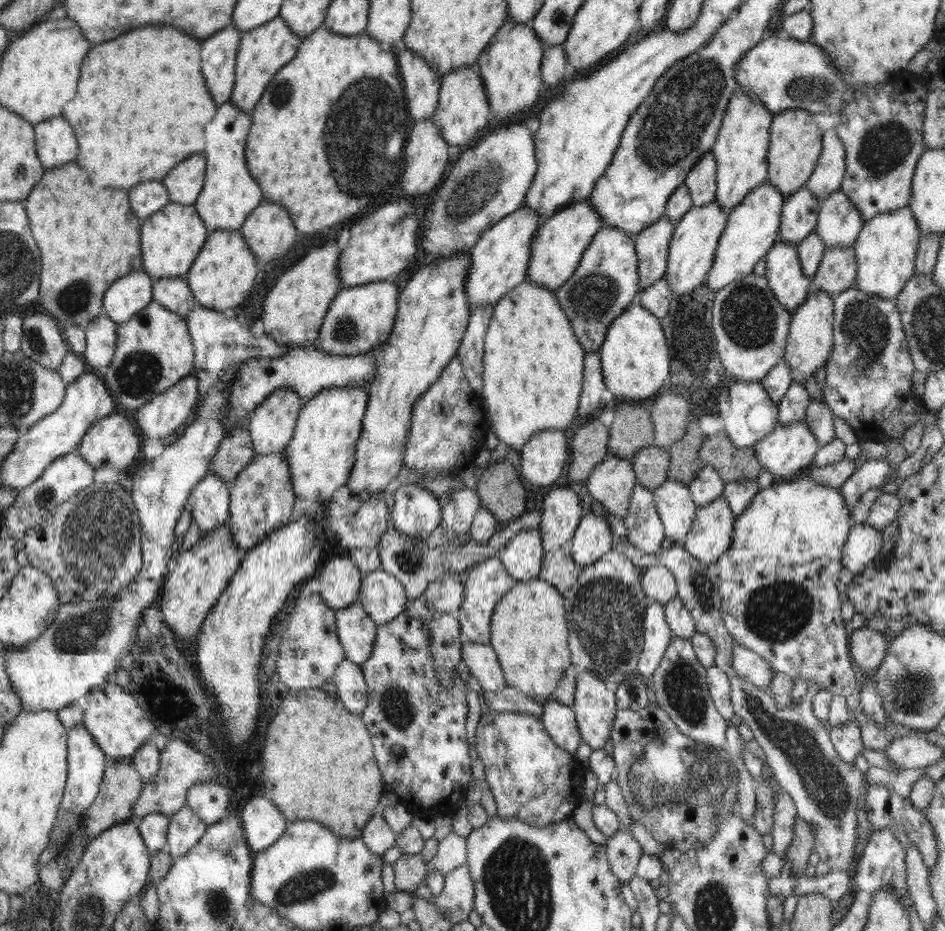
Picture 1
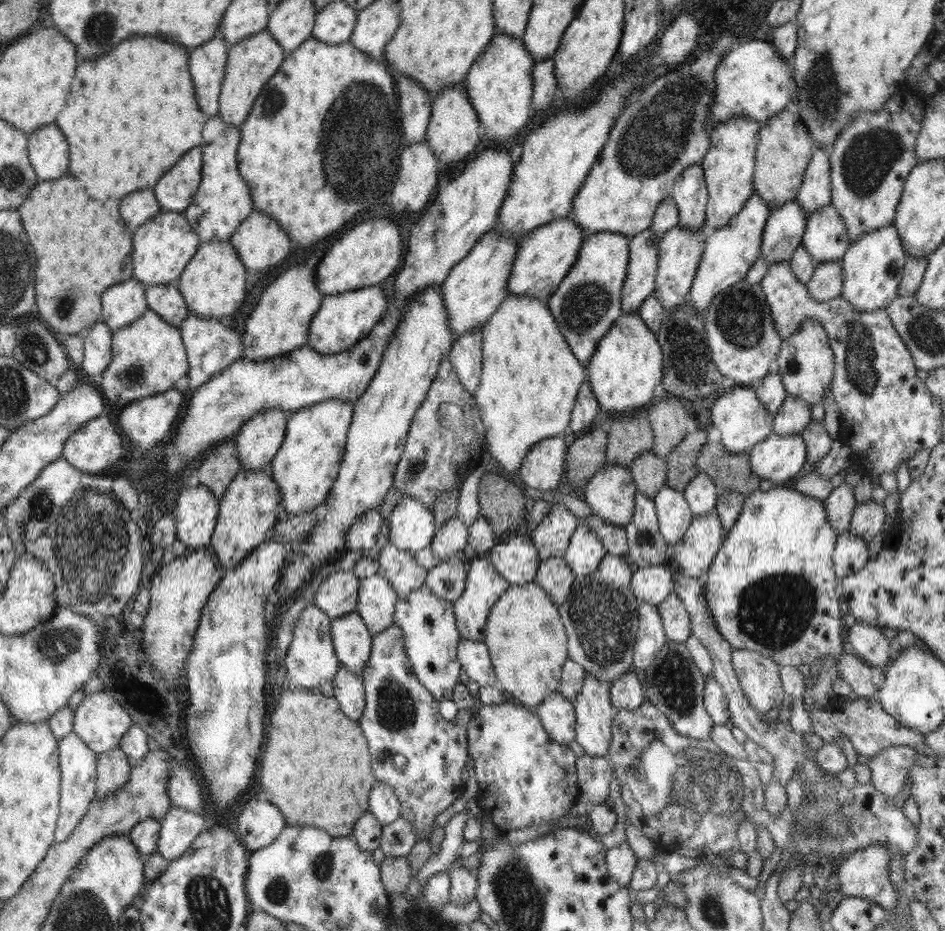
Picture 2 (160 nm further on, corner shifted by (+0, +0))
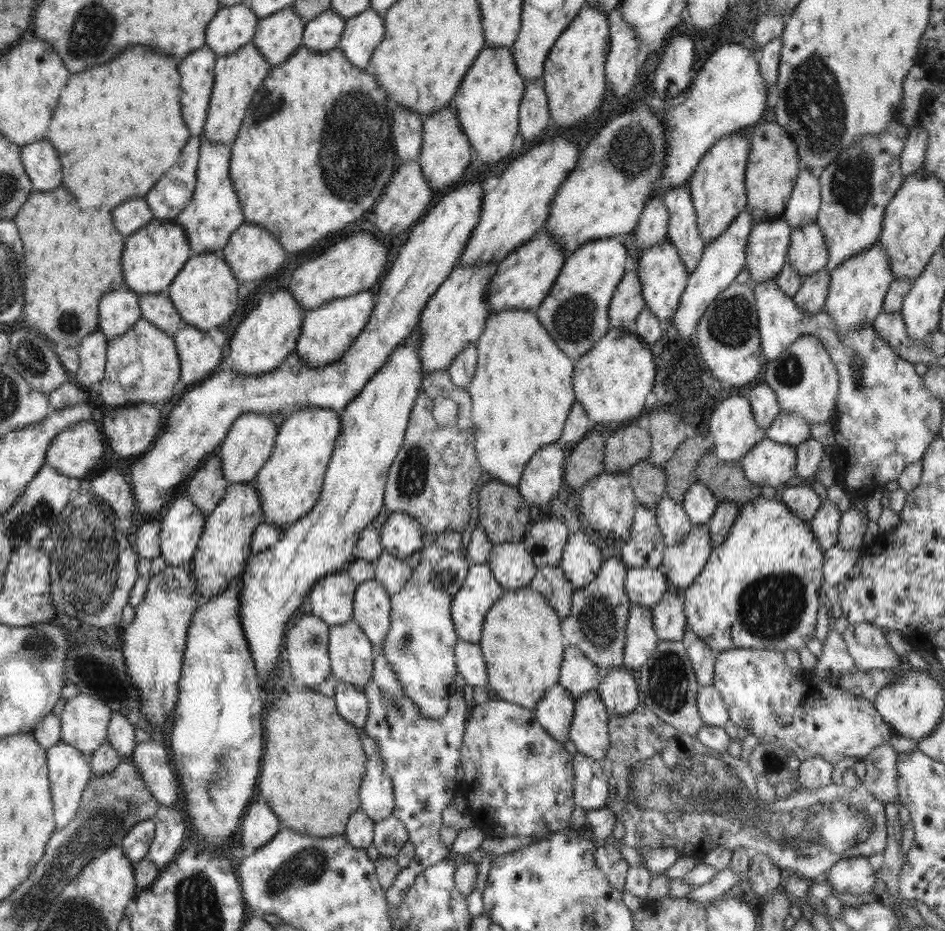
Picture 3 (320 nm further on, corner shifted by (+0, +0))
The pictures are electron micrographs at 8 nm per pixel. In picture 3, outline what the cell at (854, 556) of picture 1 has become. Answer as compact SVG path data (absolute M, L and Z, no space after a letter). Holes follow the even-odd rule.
M836 545L824 552L823 577L828 584L839 583L853 570L860 549L846 549Z

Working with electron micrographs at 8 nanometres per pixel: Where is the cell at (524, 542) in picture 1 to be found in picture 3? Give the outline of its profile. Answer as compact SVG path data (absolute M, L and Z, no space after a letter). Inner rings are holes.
M524 543L494 545L486 563L505 591L516 591L525 587L537 571L534 559L528 554Z

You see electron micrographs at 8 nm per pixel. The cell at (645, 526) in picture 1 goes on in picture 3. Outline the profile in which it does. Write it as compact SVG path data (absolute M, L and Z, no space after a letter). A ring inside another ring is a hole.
M637 503L630 536L620 547L621 560L628 568L658 568L666 547L654 510Z

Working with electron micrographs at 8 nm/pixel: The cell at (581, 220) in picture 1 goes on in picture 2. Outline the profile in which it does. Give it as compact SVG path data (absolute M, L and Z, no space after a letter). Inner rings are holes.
M569 215L524 233L517 242L516 258L507 280L508 295L547 300L577 261L584 238L583 230Z

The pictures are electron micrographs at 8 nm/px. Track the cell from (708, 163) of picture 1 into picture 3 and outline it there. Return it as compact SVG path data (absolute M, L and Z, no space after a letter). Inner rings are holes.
M689 183L668 188L662 195L669 214L667 240L676 247L685 270L691 273L700 262L705 244L698 232Z

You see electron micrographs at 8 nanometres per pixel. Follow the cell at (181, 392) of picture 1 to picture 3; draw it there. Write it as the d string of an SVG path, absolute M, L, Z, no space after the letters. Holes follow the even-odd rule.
M140 403L128 408L115 408L111 413L104 415L102 430L108 441L109 450L118 456L130 456L130 454L142 456L153 446L162 428L160 412L153 404Z

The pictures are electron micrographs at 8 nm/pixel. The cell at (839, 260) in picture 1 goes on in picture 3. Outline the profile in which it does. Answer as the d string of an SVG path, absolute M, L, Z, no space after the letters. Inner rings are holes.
M820 269L818 272L805 277L798 292L793 296L800 311L808 314L823 311L830 281L830 272L825 269Z

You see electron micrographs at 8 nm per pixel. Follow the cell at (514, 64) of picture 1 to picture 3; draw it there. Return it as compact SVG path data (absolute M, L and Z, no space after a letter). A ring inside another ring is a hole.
M485 46L471 64L454 95L452 106L464 134L476 150L482 164L494 167L514 150L514 138L519 133L520 104L526 80L517 71L511 49L506 46Z

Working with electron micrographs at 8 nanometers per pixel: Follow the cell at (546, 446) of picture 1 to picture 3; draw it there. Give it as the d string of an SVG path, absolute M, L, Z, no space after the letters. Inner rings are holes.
M558 442L540 448L524 467L517 489L531 510L557 498L564 478L564 450Z

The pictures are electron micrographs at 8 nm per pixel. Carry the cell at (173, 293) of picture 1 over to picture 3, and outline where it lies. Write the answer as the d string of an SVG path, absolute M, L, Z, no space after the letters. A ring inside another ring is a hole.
M166 292L140 294L139 305L142 319L148 320L148 323L156 325L160 331L170 336L173 336L184 324L176 311L176 306Z

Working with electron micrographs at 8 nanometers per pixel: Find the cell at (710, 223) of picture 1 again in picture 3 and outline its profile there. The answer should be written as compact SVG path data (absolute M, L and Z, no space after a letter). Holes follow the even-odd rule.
M665 240L659 245L644 250L637 262L637 273L641 282L645 306L655 313L660 321L672 318L678 309L680 297L687 287L690 274L685 270L683 260L676 247L669 240Z

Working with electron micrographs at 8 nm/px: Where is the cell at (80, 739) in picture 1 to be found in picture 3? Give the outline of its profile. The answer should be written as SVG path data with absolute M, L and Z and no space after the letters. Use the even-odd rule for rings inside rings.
M63 740L47 749L47 765L52 786L52 805L54 805L56 830L66 828L76 818L76 811L80 806L84 788L93 776L92 770L86 761L86 754L72 745L64 743Z

